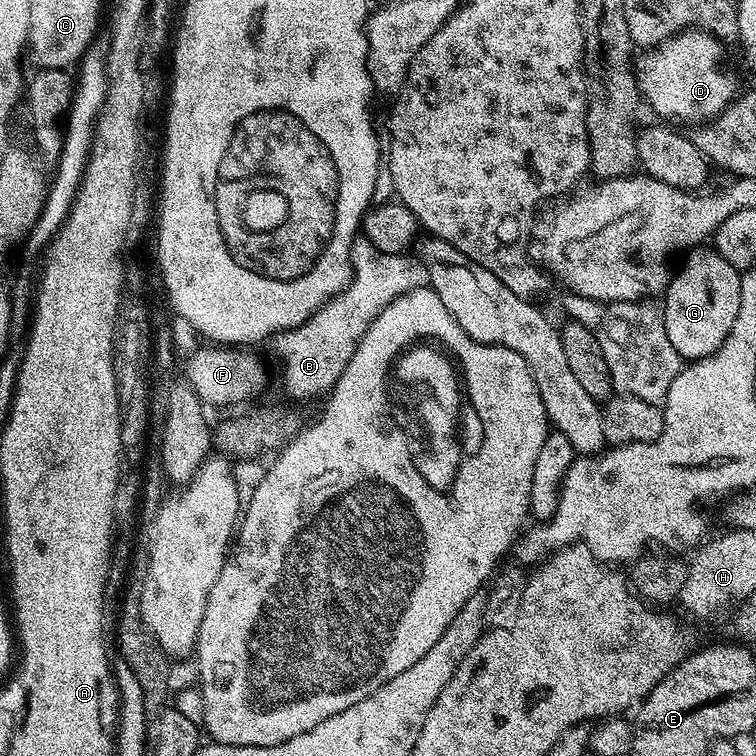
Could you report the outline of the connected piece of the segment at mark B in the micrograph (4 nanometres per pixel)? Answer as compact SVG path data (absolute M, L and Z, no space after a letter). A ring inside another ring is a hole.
M362 234L352 243L352 281L330 302L326 302L302 326L271 337L272 352L280 359L280 376L284 379L284 392L296 400L327 394L338 382L346 362L354 358L362 334L370 330L370 322L402 294L412 288L428 287L426 266L416 254L382 254Z

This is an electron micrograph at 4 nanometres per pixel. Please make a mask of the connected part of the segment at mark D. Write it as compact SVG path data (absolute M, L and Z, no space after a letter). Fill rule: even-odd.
M685 30L664 40L655 48L639 53L634 64L636 84L643 103L665 121L685 120L688 126L712 120L736 99L736 76L720 65L722 45L710 32Z

